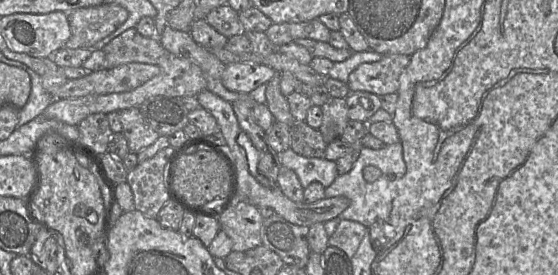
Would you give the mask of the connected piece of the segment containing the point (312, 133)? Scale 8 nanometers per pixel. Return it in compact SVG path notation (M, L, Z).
M294 122L290 125L290 147L305 157L324 158L327 143L318 129L306 122Z

